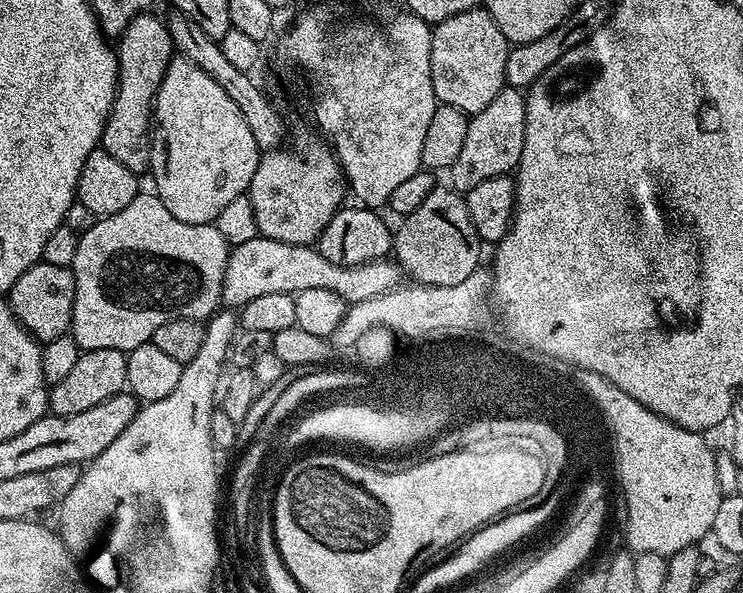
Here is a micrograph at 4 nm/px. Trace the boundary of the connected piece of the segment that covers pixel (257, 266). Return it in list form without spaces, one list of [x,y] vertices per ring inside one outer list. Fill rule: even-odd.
[[[257,234],[250,242],[237,244],[229,251],[226,270],[218,284],[220,300],[224,303],[221,305],[232,310],[243,308],[250,298],[258,298],[261,294],[295,294],[311,288],[334,290],[334,294],[351,305],[401,287],[402,273],[400,265],[392,258],[345,266],[322,258],[315,247],[307,244],[287,244]]]

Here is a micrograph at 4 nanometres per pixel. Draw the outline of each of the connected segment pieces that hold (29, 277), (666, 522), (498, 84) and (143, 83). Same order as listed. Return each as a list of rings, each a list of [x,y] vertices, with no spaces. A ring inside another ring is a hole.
[[[43,262],[31,264],[25,272],[14,282],[14,286],[6,294],[6,303],[12,307],[12,312],[18,319],[20,325],[29,332],[31,336],[36,337],[37,341],[47,342],[65,335],[72,327],[72,307],[74,306],[74,278],[71,268],[62,266],[50,266]]]
[[[584,374],[584,383],[596,396],[598,404],[607,413],[608,424],[614,430],[618,468],[623,475],[619,489],[624,492],[626,500],[626,542],[627,549],[634,553],[656,553],[669,557],[678,550],[686,549],[701,543],[700,540],[711,533],[718,506],[724,497],[720,486],[717,468],[717,453],[712,453],[705,437],[698,432],[691,432],[642,406],[626,390],[614,386],[602,376]]]
[[[483,6],[454,14],[435,25],[430,46],[430,74],[437,101],[466,114],[486,110],[490,101],[506,87],[504,75],[509,47],[502,30],[498,30],[494,18]]]
[[[151,11],[135,16],[118,38],[118,67],[116,70],[116,97],[108,111],[104,133],[100,135],[103,151],[110,153],[127,168],[135,169],[140,147],[145,147],[150,132],[152,109],[156,102],[156,92],[168,65],[174,55],[172,39],[167,23]],[[120,44],[120,48],[119,48]]]

